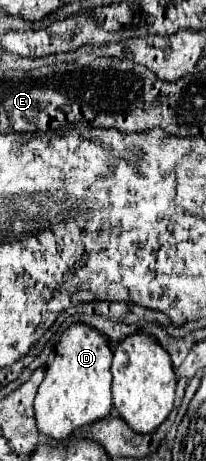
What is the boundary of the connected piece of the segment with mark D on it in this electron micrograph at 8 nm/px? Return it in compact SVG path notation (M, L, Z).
M76 323L76 325L68 327L62 333L62 337L60 337L60 341L56 345L56 357L48 365L46 377L44 377L42 385L38 387L38 393L36 393L34 415L36 415L38 431L48 435L48 437L52 437L52 439L66 439L74 429L108 417L110 411L112 411L112 395L110 395L112 373L110 373L110 363L112 363L112 351L108 347L108 339L102 333L98 333L96 329L92 329L92 327L84 325L84 323Z

